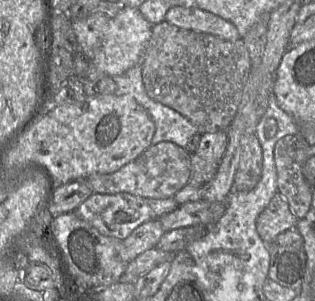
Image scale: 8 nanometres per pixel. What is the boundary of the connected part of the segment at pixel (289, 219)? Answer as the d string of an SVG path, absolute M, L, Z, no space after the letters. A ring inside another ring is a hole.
M277 192L256 220L257 233L266 244L277 244L277 236L296 228L298 218L294 215L287 200Z

